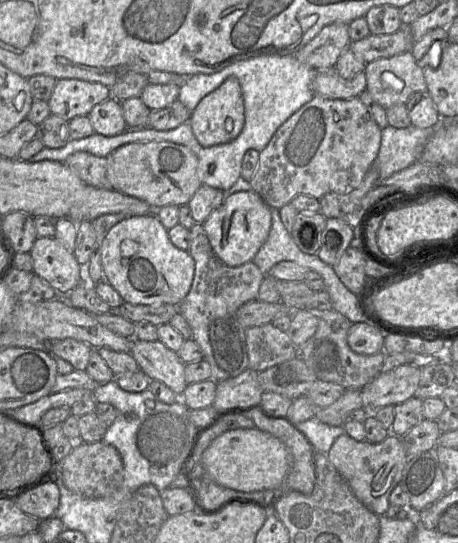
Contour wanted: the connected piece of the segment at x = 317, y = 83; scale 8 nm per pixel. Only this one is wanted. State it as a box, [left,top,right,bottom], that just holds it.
[312,67,367,99]

